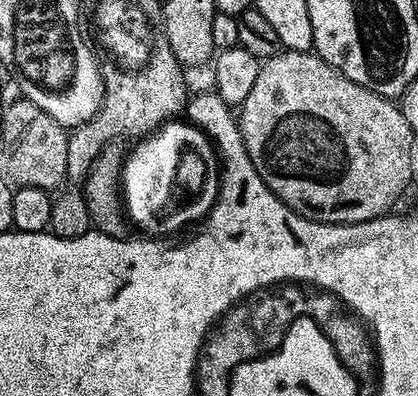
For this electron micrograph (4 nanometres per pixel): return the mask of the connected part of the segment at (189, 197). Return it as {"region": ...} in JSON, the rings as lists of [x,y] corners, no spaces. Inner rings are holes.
{"region":[[[169,122],[156,129],[147,138],[141,139],[126,157],[123,191],[126,193],[126,212],[140,228],[145,228],[152,238],[164,238],[167,232],[176,232],[191,220],[207,217],[216,202],[220,190],[220,170],[216,149],[211,140],[191,122]],[[188,150],[196,156],[196,162],[184,162]],[[182,156],[182,172],[176,176],[176,204],[172,190],[172,204],[164,204],[164,192],[170,192],[172,174],[176,174],[176,162]],[[170,212],[174,216],[170,216]]]}

